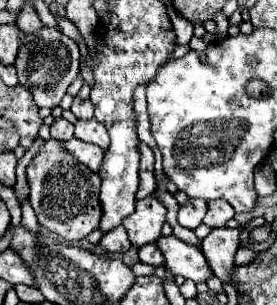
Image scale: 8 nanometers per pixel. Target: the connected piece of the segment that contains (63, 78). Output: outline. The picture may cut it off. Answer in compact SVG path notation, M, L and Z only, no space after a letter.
M42 28L38 36L34 34L24 34L20 32L20 50L16 56L16 72L18 72L18 80L24 88L30 88L30 92L34 94L34 102L38 106L46 106L46 108L56 108L60 104L60 100L66 94L66 88L78 78L76 70L80 66L80 50L78 44L64 36L58 28Z

